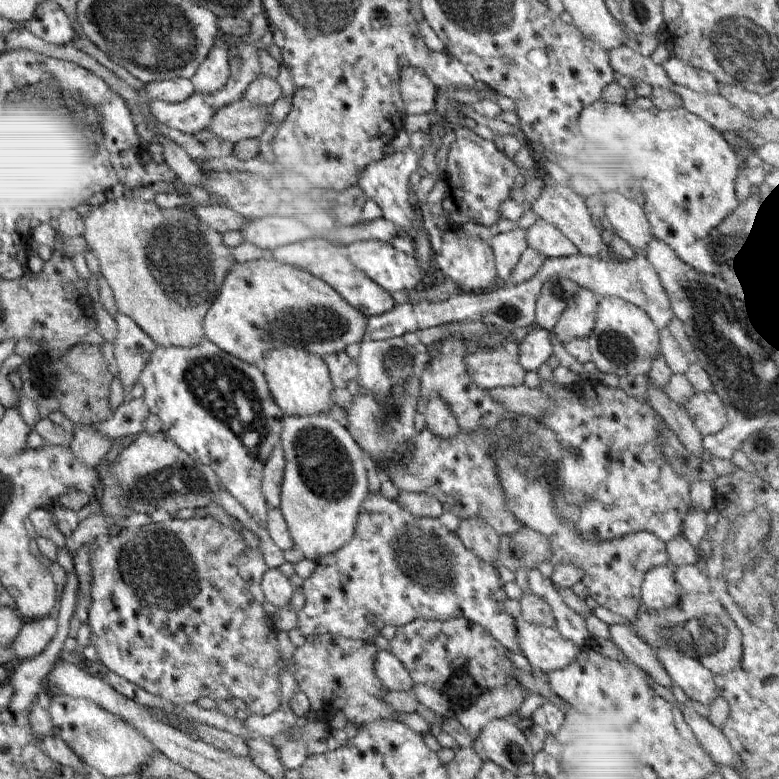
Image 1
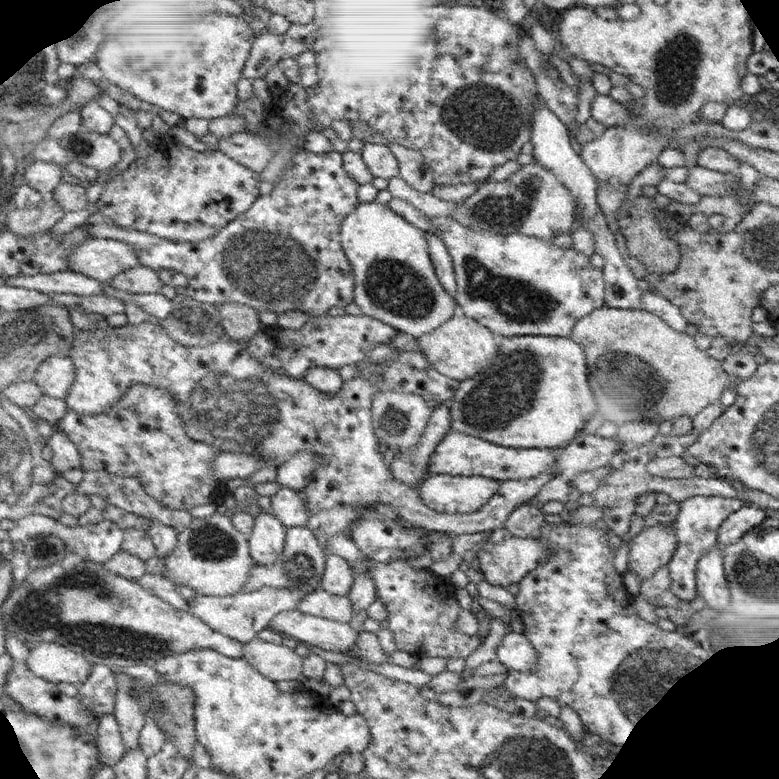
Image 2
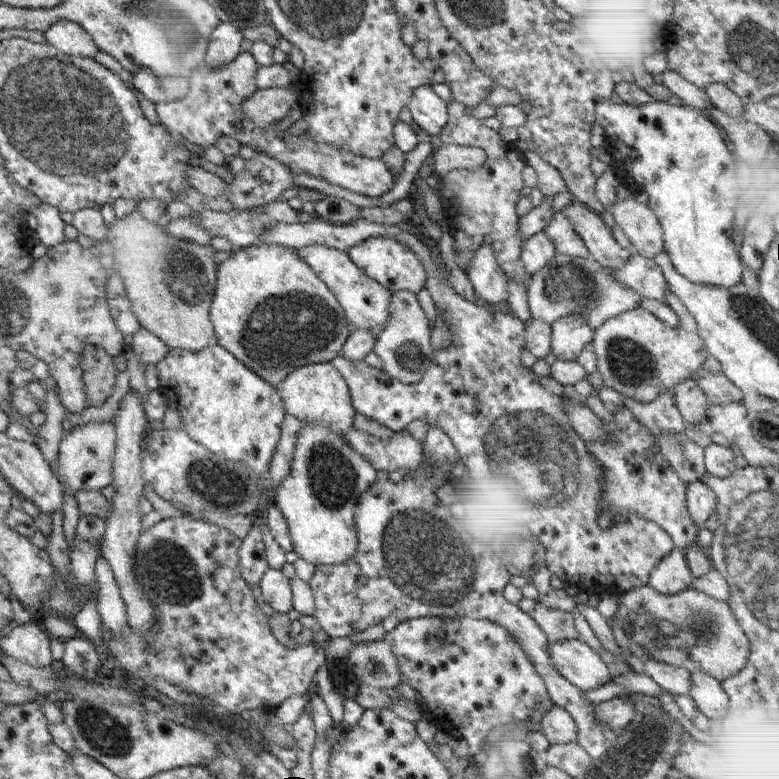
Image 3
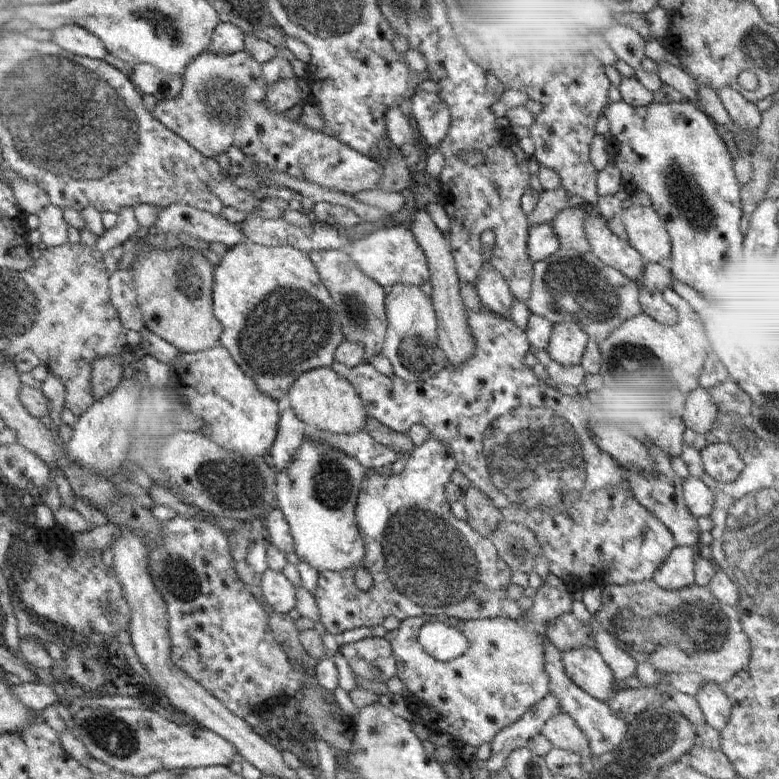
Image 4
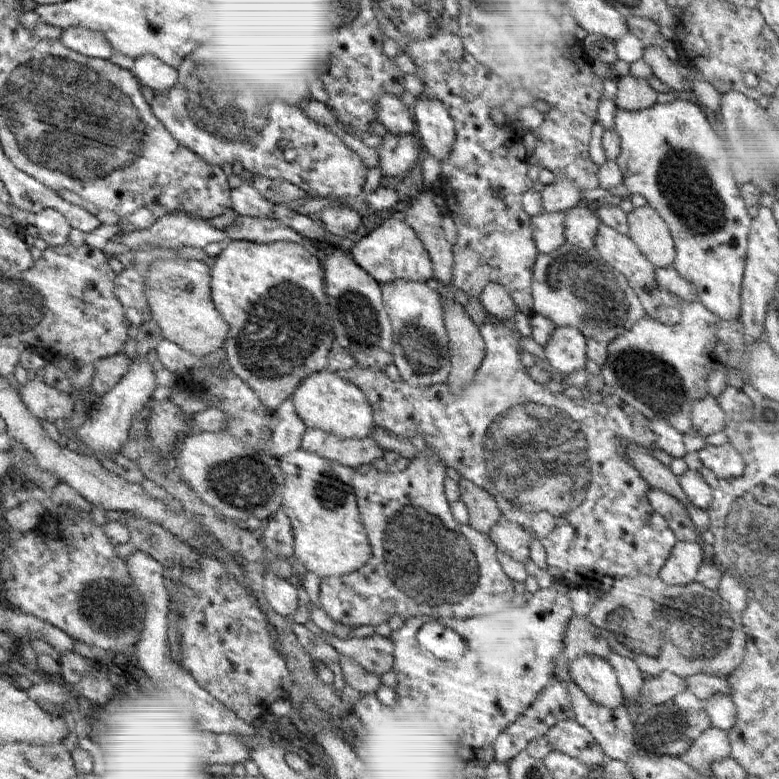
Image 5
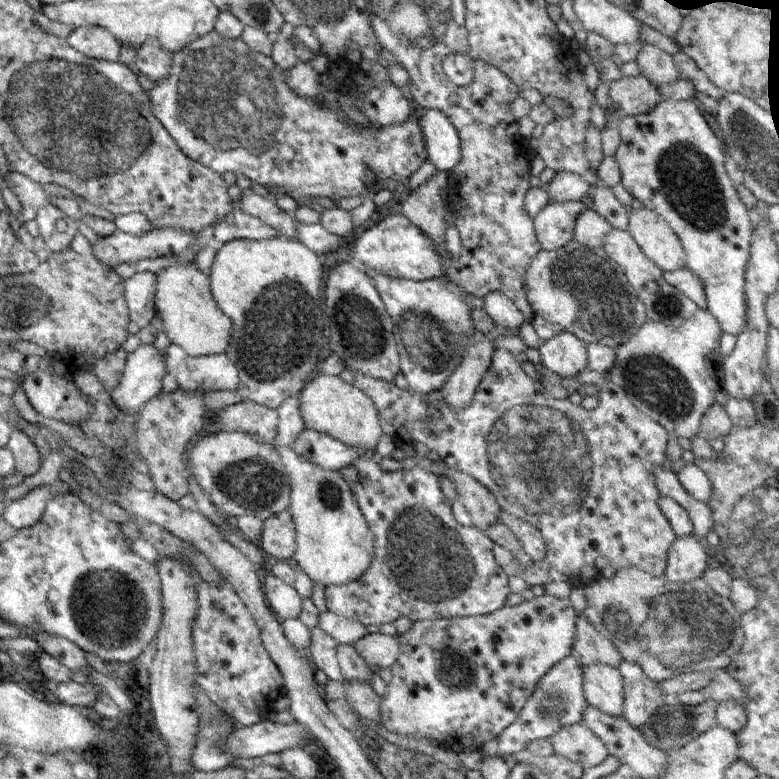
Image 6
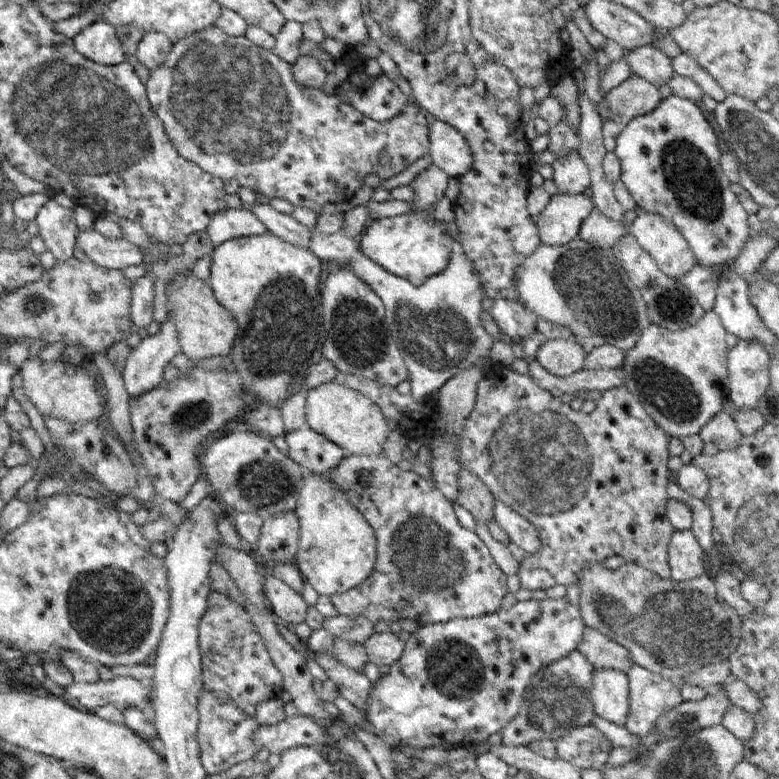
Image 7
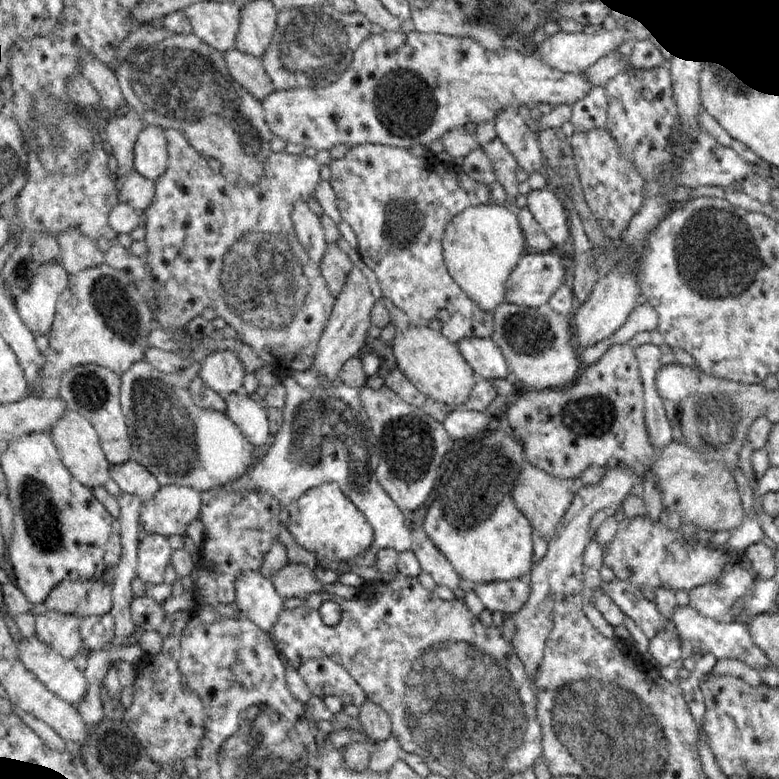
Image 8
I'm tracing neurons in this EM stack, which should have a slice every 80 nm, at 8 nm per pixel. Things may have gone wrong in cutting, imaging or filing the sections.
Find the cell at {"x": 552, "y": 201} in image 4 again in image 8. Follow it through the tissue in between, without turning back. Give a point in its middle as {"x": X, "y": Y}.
{"x": 154, "y": 554}

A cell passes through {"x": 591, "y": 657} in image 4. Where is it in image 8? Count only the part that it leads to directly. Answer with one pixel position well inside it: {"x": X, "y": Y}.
{"x": 257, "y": 22}

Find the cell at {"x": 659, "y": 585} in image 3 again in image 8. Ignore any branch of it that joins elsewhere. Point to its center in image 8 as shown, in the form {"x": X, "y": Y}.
{"x": 150, "y": 152}

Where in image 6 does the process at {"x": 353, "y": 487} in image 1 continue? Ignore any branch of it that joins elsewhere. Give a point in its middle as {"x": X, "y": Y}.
{"x": 334, "y": 546}

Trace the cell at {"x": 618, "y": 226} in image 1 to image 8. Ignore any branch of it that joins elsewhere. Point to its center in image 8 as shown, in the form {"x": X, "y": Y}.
{"x": 76, "y": 441}

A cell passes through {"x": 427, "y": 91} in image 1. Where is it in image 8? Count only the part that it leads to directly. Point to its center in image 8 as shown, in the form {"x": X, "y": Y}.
{"x": 258, "y": 599}

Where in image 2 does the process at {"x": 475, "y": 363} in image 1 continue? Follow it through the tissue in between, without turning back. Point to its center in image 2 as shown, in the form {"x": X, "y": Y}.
{"x": 293, "y": 473}

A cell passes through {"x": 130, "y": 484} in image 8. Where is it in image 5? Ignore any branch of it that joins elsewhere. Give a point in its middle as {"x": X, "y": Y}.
{"x": 581, "y": 224}

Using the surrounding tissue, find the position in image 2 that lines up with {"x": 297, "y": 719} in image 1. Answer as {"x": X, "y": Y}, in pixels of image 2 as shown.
{"x": 292, "y": 61}

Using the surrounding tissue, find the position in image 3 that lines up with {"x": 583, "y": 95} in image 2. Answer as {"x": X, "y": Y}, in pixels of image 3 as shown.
{"x": 69, "y": 535}

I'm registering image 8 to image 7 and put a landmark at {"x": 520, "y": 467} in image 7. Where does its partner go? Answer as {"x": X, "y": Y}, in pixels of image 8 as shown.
{"x": 285, "y": 279}

